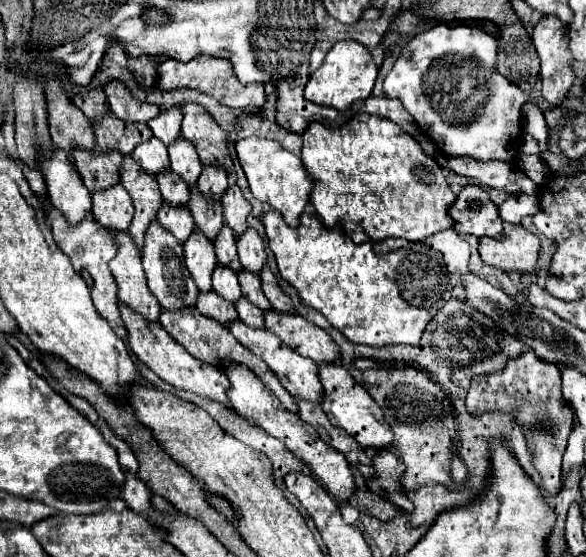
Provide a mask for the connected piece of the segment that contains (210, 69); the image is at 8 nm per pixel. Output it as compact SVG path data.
M201 55L195 57L193 61L163 61L157 67L157 87L171 91L171 89L179 89L179 87L191 87L203 93L213 95L219 103L229 105L229 107L247 107L247 105L255 105L255 107L263 107L267 101L263 83L249 83L243 85L239 83L239 79L233 75L233 67L227 59L219 59L219 57L211 57L211 55Z

